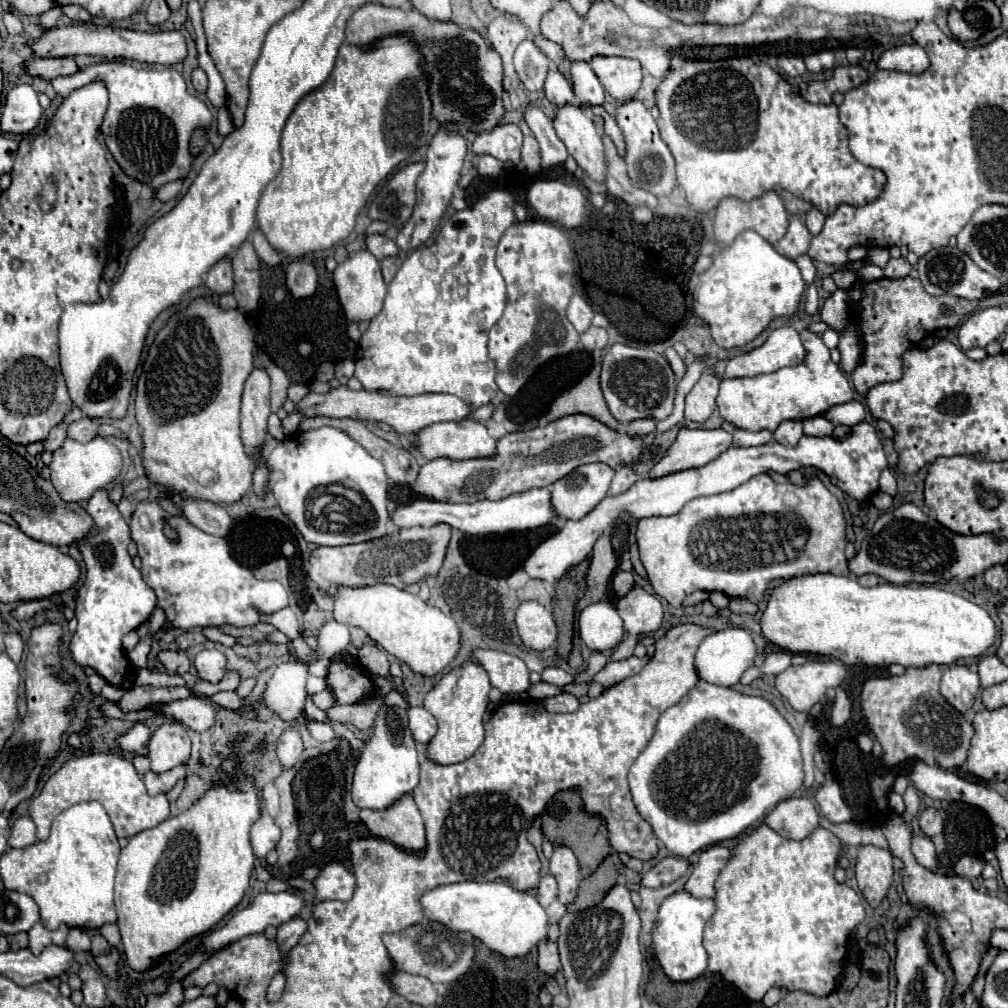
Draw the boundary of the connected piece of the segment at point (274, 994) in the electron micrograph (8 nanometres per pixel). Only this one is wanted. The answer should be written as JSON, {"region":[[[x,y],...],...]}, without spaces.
{"region":[[[278,972],[272,978],[270,986],[268,986],[268,992],[266,992],[270,1002],[278,1002],[280,1000],[282,992],[284,992],[284,984],[286,984],[286,976],[284,976],[284,972]]]}

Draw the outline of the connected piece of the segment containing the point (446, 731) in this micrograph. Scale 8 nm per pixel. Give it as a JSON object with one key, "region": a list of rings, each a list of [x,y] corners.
{"region":[[[464,662],[452,672],[444,674],[440,682],[426,694],[424,708],[438,720],[438,734],[426,748],[430,760],[438,764],[456,764],[470,758],[484,740],[482,716],[488,706],[488,692],[490,692],[488,672],[480,662]]]}

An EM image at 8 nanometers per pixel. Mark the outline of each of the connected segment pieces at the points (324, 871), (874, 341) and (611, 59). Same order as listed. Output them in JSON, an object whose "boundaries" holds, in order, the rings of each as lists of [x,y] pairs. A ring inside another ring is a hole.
{"boundaries":[[[[328,862],[320,868],[320,874],[312,880],[314,898],[312,906],[324,900],[350,900],[356,888],[354,874],[340,862]]],[[[910,276],[898,278],[898,280],[880,278],[876,282],[868,282],[864,286],[862,312],[852,312],[852,320],[862,330],[862,340],[864,340],[864,362],[852,372],[852,382],[854,382],[856,392],[866,396],[868,390],[874,388],[876,384],[900,380],[902,378],[902,354],[906,350],[918,346],[918,342],[924,340],[924,332],[932,332],[932,330],[940,330],[940,328],[954,328],[964,316],[968,316],[976,308],[978,308],[978,304],[974,304],[974,300],[958,300],[956,296],[938,296],[938,298],[930,296],[922,288],[920,280],[914,280]],[[948,308],[952,310],[952,314],[946,314]]],[[[594,56],[590,66],[606,92],[616,100],[630,100],[642,82],[642,66],[638,60],[622,56]]]]}

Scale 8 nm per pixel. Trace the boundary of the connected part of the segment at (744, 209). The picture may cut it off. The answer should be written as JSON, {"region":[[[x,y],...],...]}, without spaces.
{"region":[[[766,192],[760,198],[754,198],[750,202],[740,200],[740,198],[724,198],[720,202],[720,206],[716,208],[716,218],[714,218],[716,242],[722,246],[728,246],[744,230],[754,230],[760,236],[764,236],[770,244],[776,244],[788,230],[788,212],[786,212],[786,206],[784,206],[780,194]]]}

